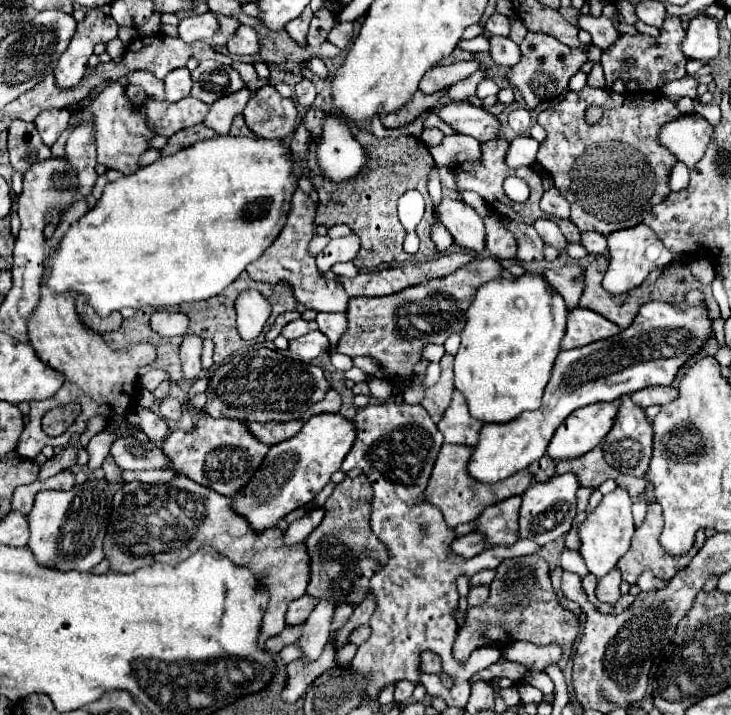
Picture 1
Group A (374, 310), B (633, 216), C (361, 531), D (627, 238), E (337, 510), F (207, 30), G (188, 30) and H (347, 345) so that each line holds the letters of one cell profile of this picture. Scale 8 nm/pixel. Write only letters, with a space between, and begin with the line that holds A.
A H
B
C E
D
F G

